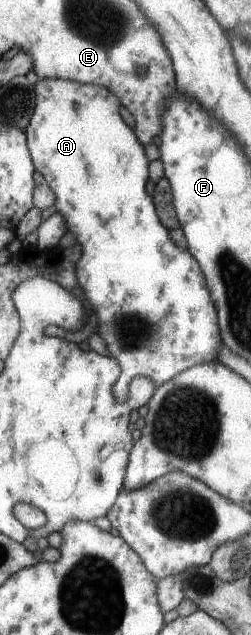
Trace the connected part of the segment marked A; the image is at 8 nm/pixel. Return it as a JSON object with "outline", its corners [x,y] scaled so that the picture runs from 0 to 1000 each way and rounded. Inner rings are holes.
{"outline":[[[159,123],[139,134],[143,170],[120,187],[120,195],[104,202],[104,211],[120,211],[120,236],[135,236],[131,255],[147,260],[151,271],[171,274],[183,291],[191,291],[223,309],[223,334],[239,334],[263,346],[263,362],[287,365],[303,372],[303,381],[327,384],[335,403],[311,413],[311,447],[327,450],[327,457],[343,457],[343,469],[367,479],[375,491],[390,494],[390,523],[422,539],[434,561],[470,567],[482,573],[482,592],[466,598],[454,614],[470,614],[474,627],[490,627],[510,619],[510,611],[526,595],[542,592],[582,592],[598,595],[622,608],[645,608],[653,602],[669,602],[677,595],[693,595],[701,589],[717,589],[781,573],[805,570],[845,570],[869,565],[869,554],[892,540],[880,531],[876,513],[869,513],[869,491],[861,482],[837,469],[837,457],[821,450],[813,431],[781,413],[781,406],[741,394],[717,391],[709,384],[693,384],[693,378],[669,369],[669,359],[637,350],[622,324],[606,309],[582,299],[582,287],[590,287],[590,249],[574,243],[574,228],[550,224],[554,217],[534,214],[534,208],[510,202],[510,195],[478,186],[478,156],[446,142],[406,139],[382,132],[343,132],[263,124]]]}

